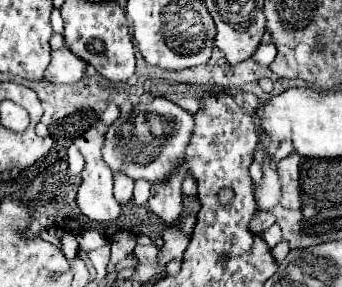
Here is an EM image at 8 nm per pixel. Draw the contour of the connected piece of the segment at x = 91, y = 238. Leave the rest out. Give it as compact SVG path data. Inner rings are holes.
M86 231L86 233L82 233L82 235L78 235L76 237L78 239L78 249L80 251L92 251L92 249L98 249L98 247L102 247L102 245L106 245L106 239L98 233L98 231Z

